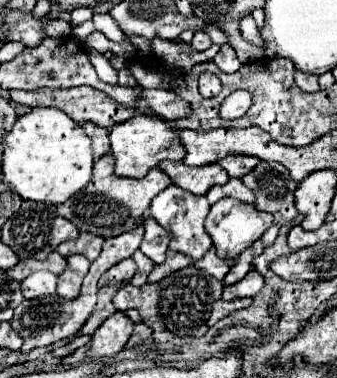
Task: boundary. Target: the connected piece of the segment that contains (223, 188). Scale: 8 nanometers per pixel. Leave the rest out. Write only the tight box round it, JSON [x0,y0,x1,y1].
[204,179,254,205]

